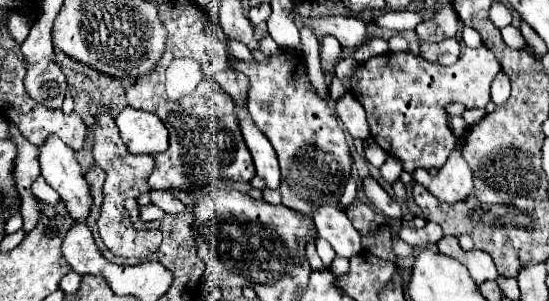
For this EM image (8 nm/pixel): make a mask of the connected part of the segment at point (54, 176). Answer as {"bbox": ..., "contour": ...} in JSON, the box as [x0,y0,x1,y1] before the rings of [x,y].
{"bbox":[39,137,93,221],"contour":[[[49,137],[47,143],[39,147],[39,163],[41,175],[61,195],[69,217],[85,221],[87,213],[91,213],[93,197],[73,151],[59,137]]]}

